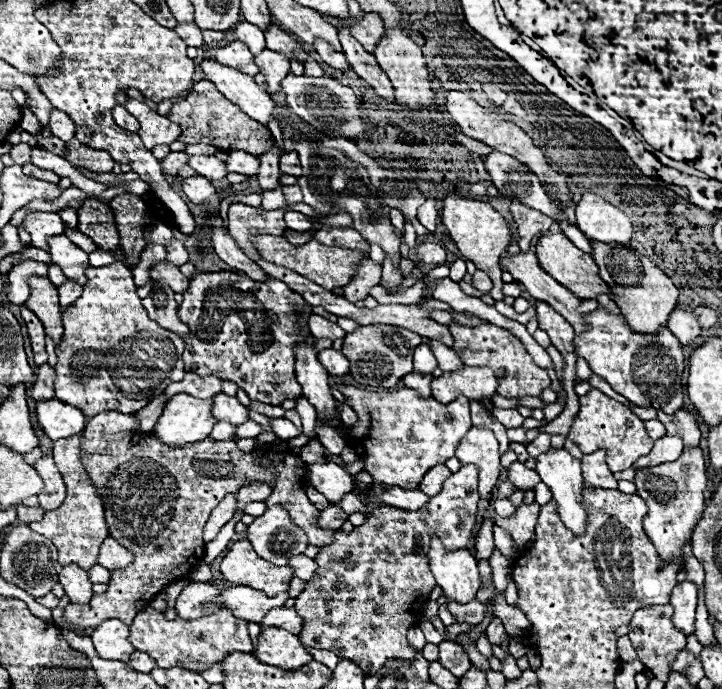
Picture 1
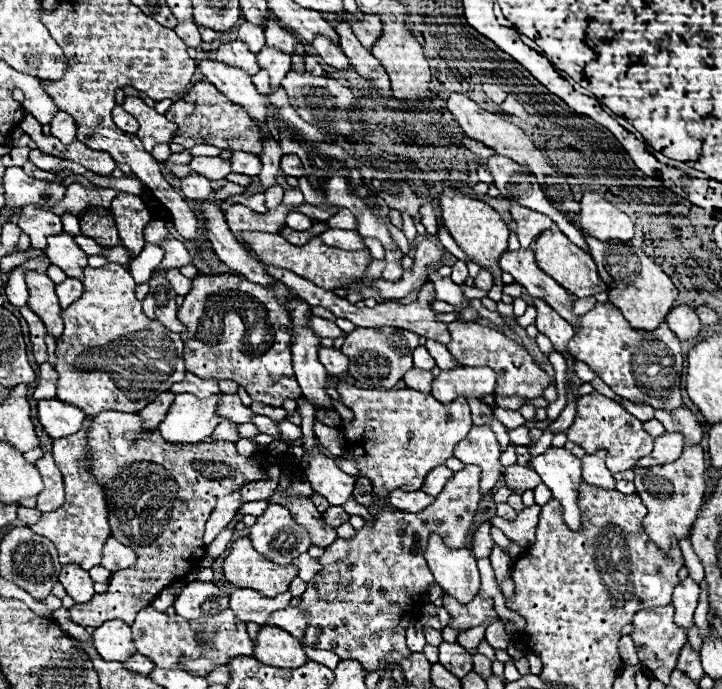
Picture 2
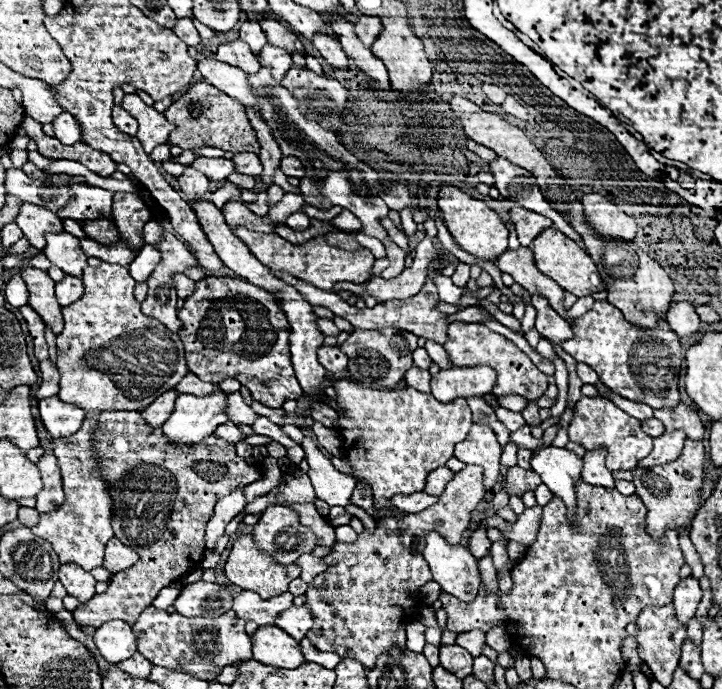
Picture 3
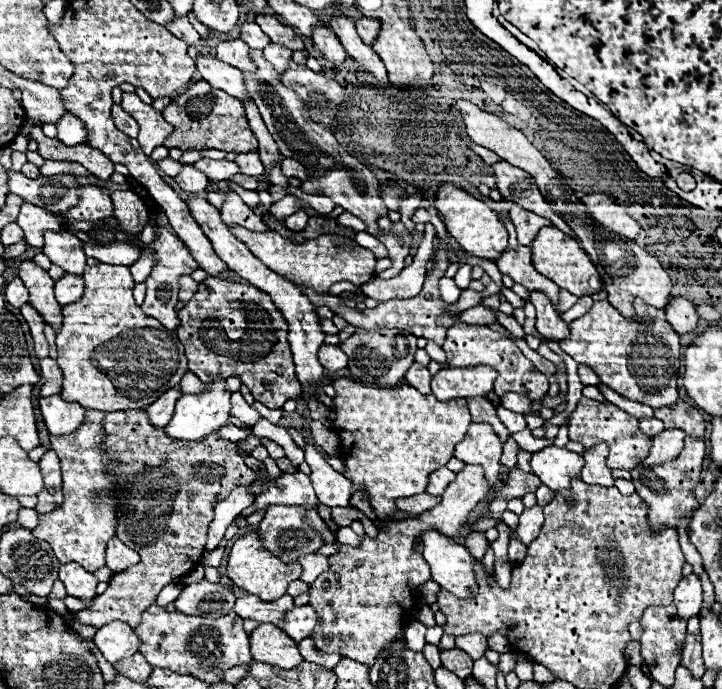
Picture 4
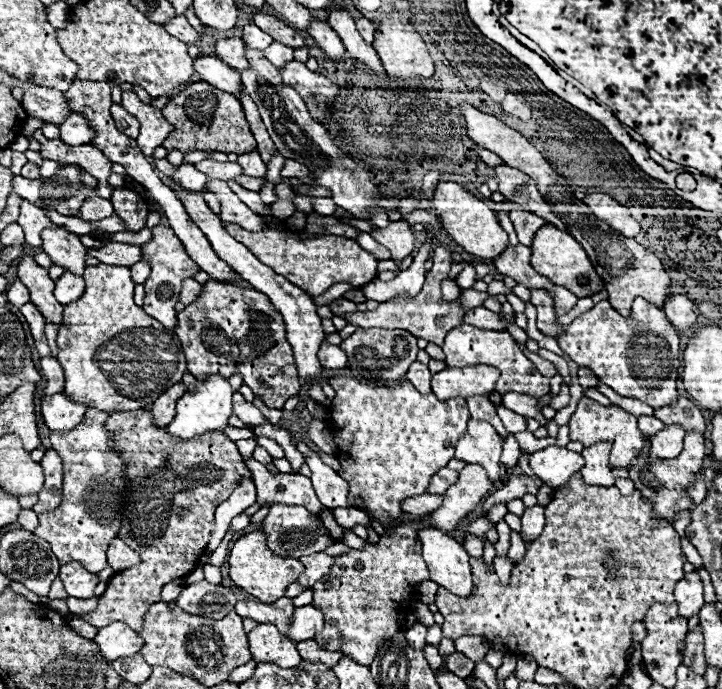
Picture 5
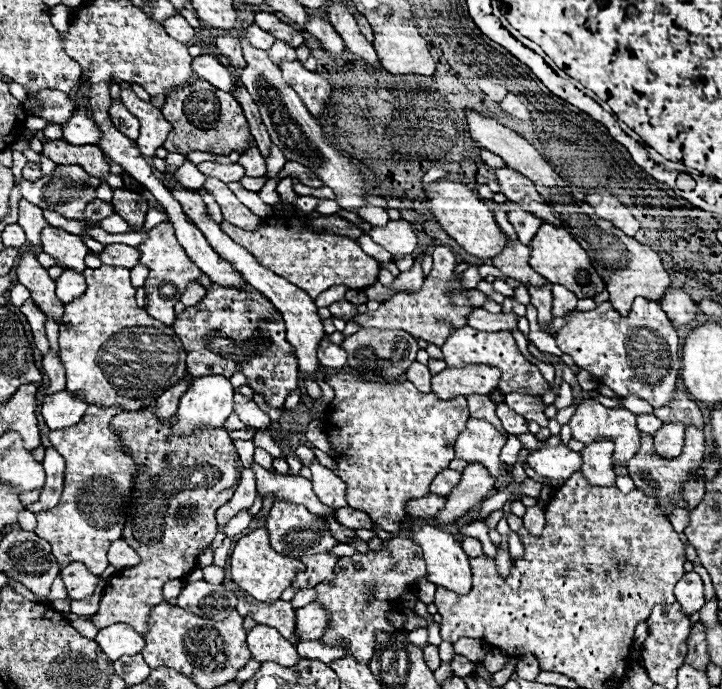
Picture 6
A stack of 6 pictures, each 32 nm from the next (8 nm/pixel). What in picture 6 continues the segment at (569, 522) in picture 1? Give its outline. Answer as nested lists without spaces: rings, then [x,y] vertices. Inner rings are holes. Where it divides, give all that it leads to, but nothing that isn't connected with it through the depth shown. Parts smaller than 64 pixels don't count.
[[[542,446],[530,452],[528,464],[538,476],[550,480],[554,486],[562,486],[576,470],[582,468],[582,458],[566,446]]]

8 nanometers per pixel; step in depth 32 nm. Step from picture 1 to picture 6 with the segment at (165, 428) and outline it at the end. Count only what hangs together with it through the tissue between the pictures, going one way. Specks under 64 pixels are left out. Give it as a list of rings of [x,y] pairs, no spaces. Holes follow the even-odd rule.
[[[224,376],[196,378],[194,384],[186,390],[186,394],[180,398],[172,434],[192,436],[194,432],[198,432],[202,428],[224,428],[228,416],[232,414],[232,396],[234,396],[234,388],[228,382],[228,378],[224,378]]]

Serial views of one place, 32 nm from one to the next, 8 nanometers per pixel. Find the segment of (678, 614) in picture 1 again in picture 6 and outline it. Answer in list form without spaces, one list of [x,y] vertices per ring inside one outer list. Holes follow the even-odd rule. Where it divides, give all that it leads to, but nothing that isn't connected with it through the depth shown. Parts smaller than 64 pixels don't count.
[[[686,572],[676,584],[674,594],[676,594],[676,600],[680,602],[680,612],[686,616],[692,616],[706,604],[702,580],[696,572]]]

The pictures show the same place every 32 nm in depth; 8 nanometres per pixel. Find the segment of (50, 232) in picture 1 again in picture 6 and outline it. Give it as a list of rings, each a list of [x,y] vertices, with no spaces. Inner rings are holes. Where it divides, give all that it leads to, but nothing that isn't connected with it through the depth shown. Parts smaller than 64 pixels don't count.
[[[20,200],[18,210],[20,210],[18,224],[24,228],[28,244],[40,246],[40,232],[50,226],[50,224],[46,222],[44,214],[42,214],[42,208],[36,208],[34,204],[30,204],[30,202],[26,202],[26,200]]]

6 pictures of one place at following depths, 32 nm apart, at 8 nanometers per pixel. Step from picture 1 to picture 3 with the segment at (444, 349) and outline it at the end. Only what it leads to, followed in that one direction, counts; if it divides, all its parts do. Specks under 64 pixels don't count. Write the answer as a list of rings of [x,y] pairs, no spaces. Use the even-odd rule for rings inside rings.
[[[426,340],[424,348],[428,350],[430,358],[432,358],[432,360],[442,368],[442,370],[448,370],[448,368],[452,368],[452,366],[454,366],[454,364],[450,362],[448,352],[446,352],[446,350],[444,350],[444,346],[440,346],[438,342],[430,342],[430,340]]]

